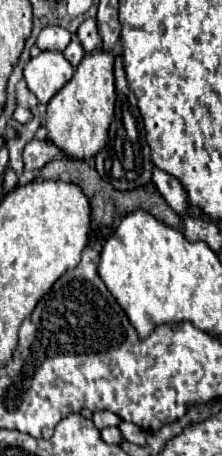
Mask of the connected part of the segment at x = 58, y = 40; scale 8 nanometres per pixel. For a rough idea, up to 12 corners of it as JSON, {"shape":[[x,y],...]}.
{"shape":[[44,27],[36,45],[42,51],[64,51],[72,33]]}

